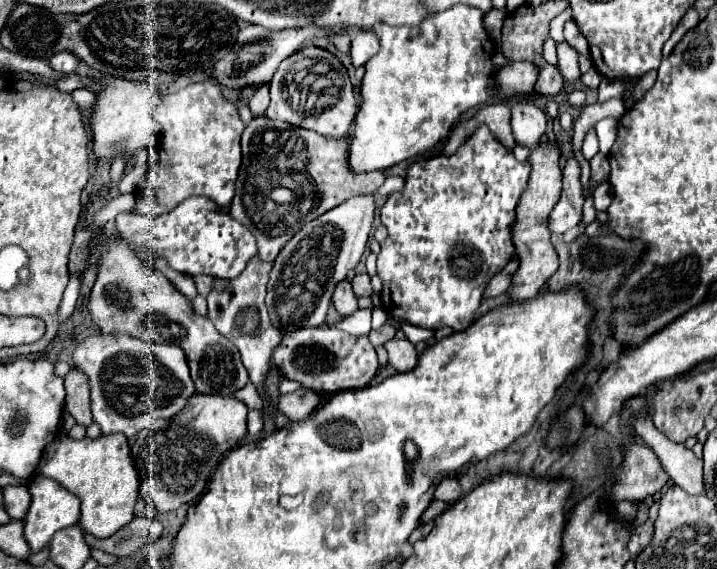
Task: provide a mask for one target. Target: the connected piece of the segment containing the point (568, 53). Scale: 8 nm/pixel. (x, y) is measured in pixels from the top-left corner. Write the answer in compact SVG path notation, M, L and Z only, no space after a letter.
M557 42L557 56L559 56L557 68L561 70L565 82L567 82L569 86L573 86L573 84L579 80L579 76L581 76L579 64L577 64L579 54L577 54L575 48L571 48L567 42Z

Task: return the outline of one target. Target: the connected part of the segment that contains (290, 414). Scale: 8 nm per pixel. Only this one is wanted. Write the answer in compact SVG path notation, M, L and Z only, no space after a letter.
M299 388L295 392L289 394L281 394L279 396L279 412L285 414L289 420L303 420L307 418L315 408L319 408L321 404L321 394L309 388Z

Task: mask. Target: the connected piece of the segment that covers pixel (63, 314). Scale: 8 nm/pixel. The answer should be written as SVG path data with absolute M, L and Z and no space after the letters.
M71 276L69 278L69 284L65 288L61 306L59 306L59 322L65 322L73 314L75 304L77 304L77 298L79 298L79 280L75 280L75 276Z

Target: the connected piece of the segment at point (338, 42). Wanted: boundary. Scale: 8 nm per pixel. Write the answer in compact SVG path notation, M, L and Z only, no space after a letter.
M349 32L337 34L337 36L333 36L331 40L333 40L333 44L335 44L335 48L337 48L339 52L349 54L349 46L351 46L351 34L349 34Z

